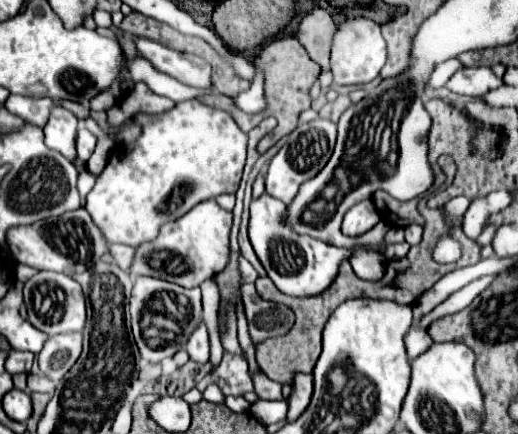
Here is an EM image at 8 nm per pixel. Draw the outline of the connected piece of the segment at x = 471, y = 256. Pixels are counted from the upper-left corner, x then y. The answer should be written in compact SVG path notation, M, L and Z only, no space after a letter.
M465 234L463 237L457 236L457 239L462 244L462 260L455 264L462 264L464 266L464 261L470 261L468 264L474 264L474 262L482 260L480 255L482 248L476 243L476 240L468 238Z

